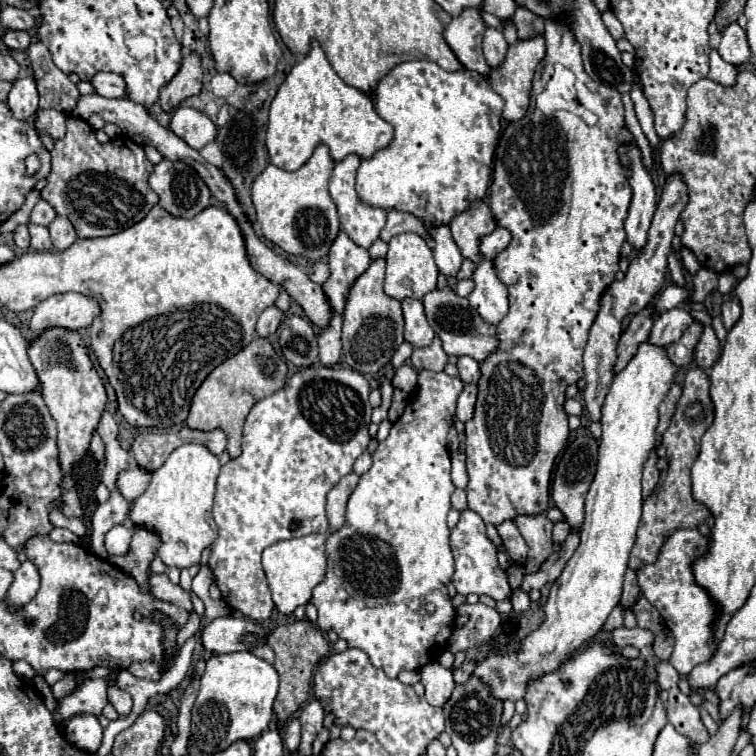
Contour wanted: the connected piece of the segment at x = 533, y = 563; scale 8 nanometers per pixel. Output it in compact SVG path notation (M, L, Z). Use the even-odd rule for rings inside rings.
M522 515L516 519L522 537L528 543L530 557L522 565L522 573L534 573L552 553L552 521L546 515Z

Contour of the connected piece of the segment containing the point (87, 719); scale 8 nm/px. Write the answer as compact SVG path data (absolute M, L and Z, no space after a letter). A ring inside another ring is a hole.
M90 715L72 717L72 719L66 723L64 735L66 735L66 739L68 739L72 745L82 747L82 749L86 749L88 753L96 753L96 749L98 749L100 743L102 743L102 727L100 727L98 719L96 719L96 717L90 717Z

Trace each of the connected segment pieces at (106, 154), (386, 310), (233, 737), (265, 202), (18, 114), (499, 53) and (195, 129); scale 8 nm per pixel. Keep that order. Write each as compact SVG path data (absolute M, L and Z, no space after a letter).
M68 117L68 131L56 141L50 153L52 171L46 177L48 183L42 189L42 199L46 199L56 213L60 213L60 201L64 201L64 215L72 221L80 239L120 233L142 221L158 203L158 195L148 185L152 163L146 159L140 145L126 139L130 137L100 143L94 129L84 119Z
M374 259L370 267L352 283L346 305L342 313L342 343L344 343L344 357L346 363L364 373L374 375L378 373L394 355L394 351L404 341L404 317L400 301L386 297L384 285L384 259Z
M236 651L226 655L212 655L206 661L200 693L192 707L192 739L204 753L212 755L230 747L234 741L258 737L272 719L272 703L276 699L276 693L276 669L264 659L258 659L254 653Z
M324 143L316 147L312 157L298 171L284 171L276 165L268 165L252 185L252 201L258 213L262 235L286 253L304 257L312 263L326 257L340 231L336 205L328 193L332 169L334 161Z
M32 77L16 79L8 93L8 107L16 119L28 121L38 111L38 91Z
M488 27L484 31L484 41L482 41L482 51L484 51L484 57L488 61L488 65L494 69L502 63L504 55L506 55L506 49L508 49L508 43L502 35L502 31L494 29L494 27Z
M178 107L172 115L170 129L192 149L202 149L206 143L212 143L218 135L218 129L210 121L210 117L192 107Z

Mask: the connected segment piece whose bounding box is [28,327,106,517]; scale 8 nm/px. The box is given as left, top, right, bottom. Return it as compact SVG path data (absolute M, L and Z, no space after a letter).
M54 327L44 329L36 339L28 345L30 361L38 373L42 383L42 397L58 423L58 449L60 449L60 467L64 471L64 515L66 517L82 517L80 497L76 493L74 481L70 479L72 467L84 457L90 447L92 431L98 425L102 411L106 407L106 389L88 357L86 345L78 331Z

